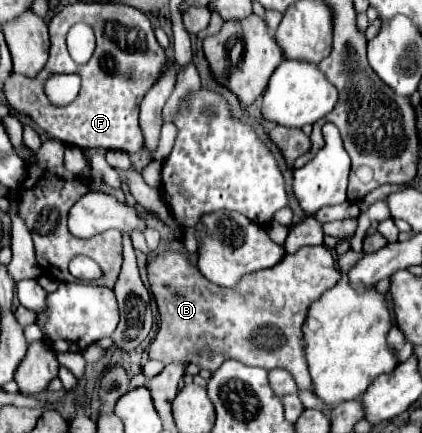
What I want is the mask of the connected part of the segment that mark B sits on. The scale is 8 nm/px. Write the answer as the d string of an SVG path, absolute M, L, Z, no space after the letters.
M305 246L295 254L285 254L273 268L245 276L237 288L209 284L197 272L197 266L185 260L185 254L171 250L147 262L147 276L161 314L159 332L149 348L153 360L165 364L187 360L215 372L225 360L235 358L265 370L285 368L293 372L301 390L313 392L301 328L309 306L341 278L327 246Z

